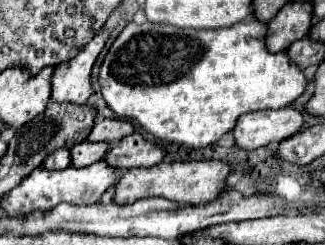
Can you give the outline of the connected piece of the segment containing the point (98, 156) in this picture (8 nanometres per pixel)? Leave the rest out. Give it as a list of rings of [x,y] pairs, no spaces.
[[[81,142],[81,144],[71,148],[73,166],[83,168],[83,166],[89,166],[93,162],[99,162],[105,158],[107,150],[109,150],[107,142]]]

